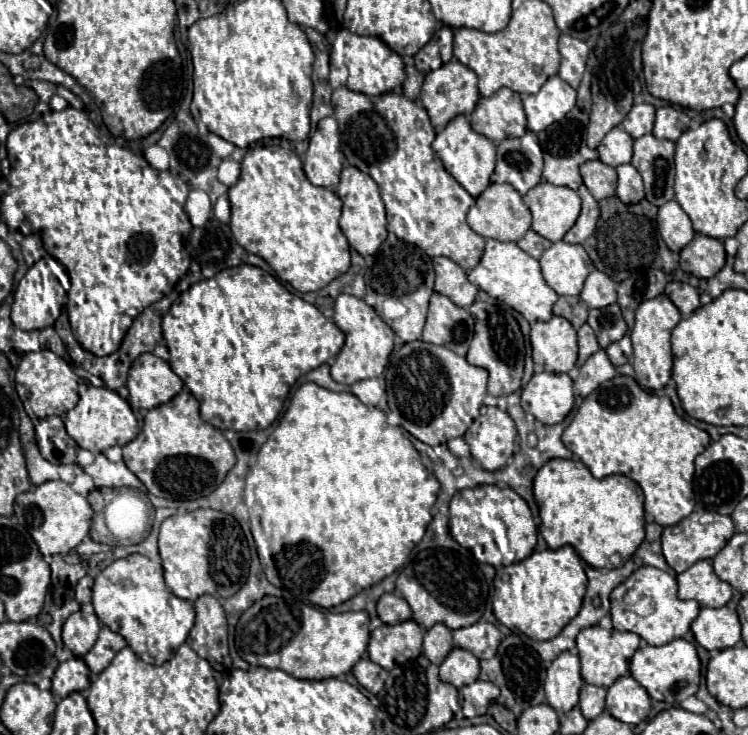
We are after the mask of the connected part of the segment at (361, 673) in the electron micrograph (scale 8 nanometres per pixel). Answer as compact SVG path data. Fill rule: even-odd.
M362 658L354 668L352 674L356 676L358 684L362 688L366 688L372 694L378 694L385 686L385 681L389 677L389 672L384 670L382 666L374 664L370 658Z

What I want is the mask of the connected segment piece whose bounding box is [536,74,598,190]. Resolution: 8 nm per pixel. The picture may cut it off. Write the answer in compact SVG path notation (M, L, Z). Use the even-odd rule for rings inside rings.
M586 74L582 84L580 84L580 88L578 88L578 102L576 102L576 106L566 114L566 118L562 118L560 122L552 124L548 130L542 130L542 132L536 134L538 140L540 140L540 148L544 152L544 178L550 184L568 186L572 190L578 190L578 186L582 184L578 168L584 162L598 158L598 152L588 148L586 142L584 142L584 130L588 126L590 106L592 106L592 100L590 100L590 76Z

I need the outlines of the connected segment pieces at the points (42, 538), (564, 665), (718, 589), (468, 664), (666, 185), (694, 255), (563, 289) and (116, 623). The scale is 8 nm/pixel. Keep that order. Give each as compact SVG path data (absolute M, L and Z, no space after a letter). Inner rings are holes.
M54 480L54 482L44 482L40 486L34 486L28 492L22 492L16 498L14 514L18 522L32 534L40 552L44 556L52 556L52 554L68 554L88 536L94 512L88 500L76 494L70 484L62 480Z
M562 652L552 666L548 668L548 676L544 682L546 698L550 706L564 714L578 704L578 692L584 680L580 676L580 660L572 652Z
M710 560L696 562L686 572L678 574L676 580L680 600L696 600L700 606L720 608L732 598L732 586L714 574Z
M454 648L440 664L440 680L456 688L476 682L478 674L480 674L478 658L464 648Z
M644 134L634 140L634 158L632 166L642 174L646 200L656 206L662 206L674 198L674 142L658 140L652 134Z
M696 234L694 240L680 252L680 266L698 278L712 278L724 268L724 242Z
M554 242L540 258L546 284L560 296L580 294L586 276L594 270L592 260L580 244Z
M130 554L104 568L92 586L92 604L98 620L120 634L126 644L148 664L160 666L182 646L194 626L194 604L174 596L162 576L162 564L142 554Z

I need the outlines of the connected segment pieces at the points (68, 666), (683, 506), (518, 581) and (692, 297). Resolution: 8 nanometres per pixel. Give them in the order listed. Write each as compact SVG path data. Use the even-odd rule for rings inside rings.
M82 658L62 662L52 678L52 694L58 698L64 698L72 692L82 692L88 686L90 670Z
M618 374L586 396L564 430L562 442L590 468L594 478L624 474L638 482L646 498L644 510L660 526L674 526L694 510L694 458L708 448L710 436L680 418L668 396L642 390L634 378Z
M572 546L534 552L522 562L497 570L494 579L493 613L506 628L520 630L532 640L554 638L578 612L586 594L582 560Z
M682 282L666 284L666 296L678 306L682 316L690 316L696 308L700 308L700 292L698 288Z

